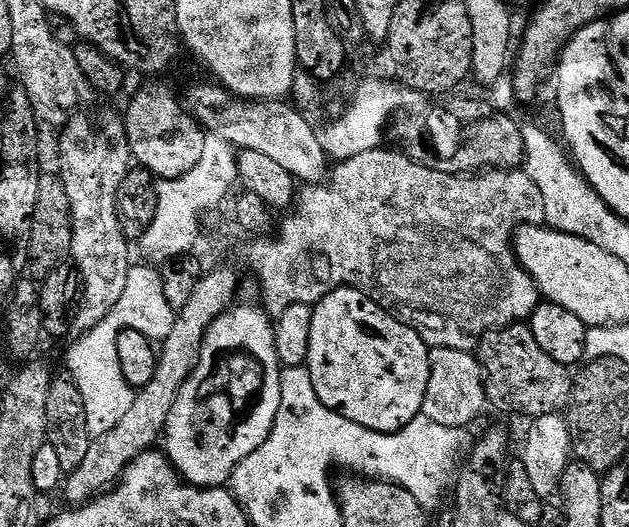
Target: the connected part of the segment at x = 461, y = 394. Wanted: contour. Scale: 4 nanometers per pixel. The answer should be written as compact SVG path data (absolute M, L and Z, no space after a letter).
M435 349L430 354L430 378L428 391L422 404L421 416L427 417L432 423L440 423L440 427L465 430L482 412L488 409L486 383L482 362L473 352L460 349Z

